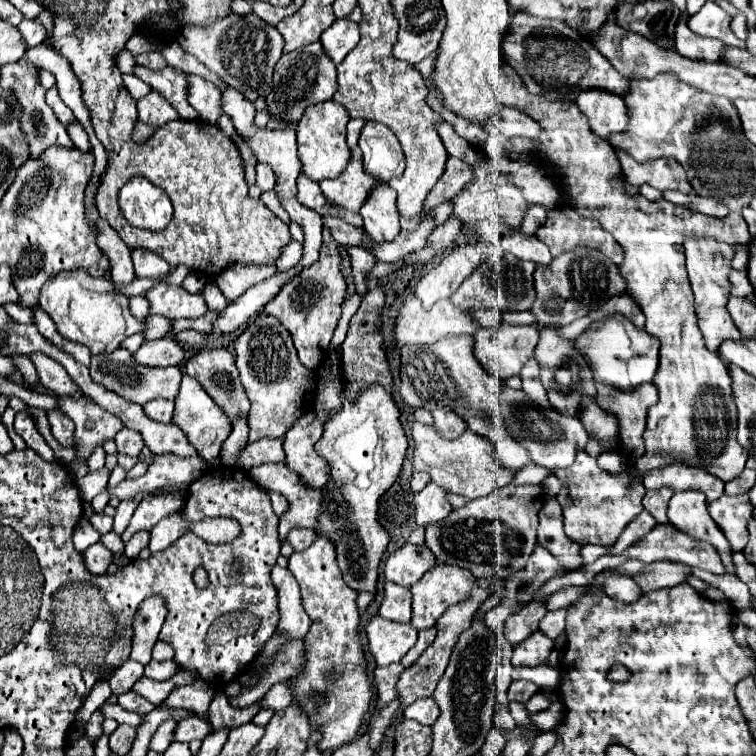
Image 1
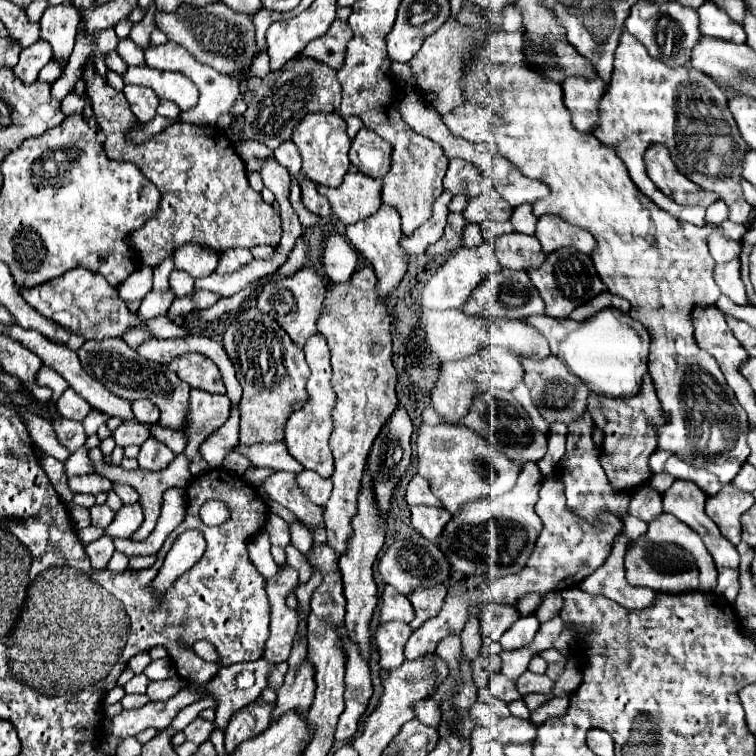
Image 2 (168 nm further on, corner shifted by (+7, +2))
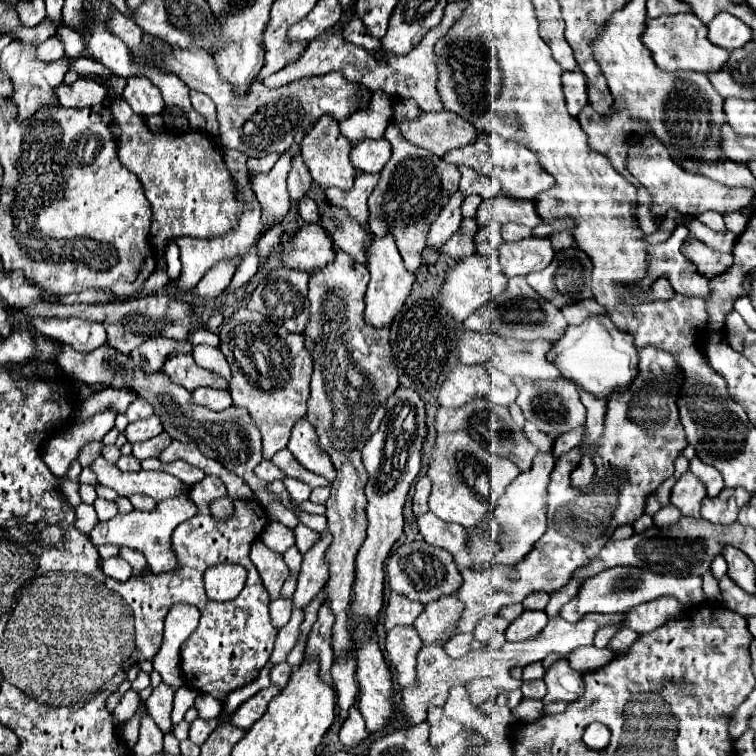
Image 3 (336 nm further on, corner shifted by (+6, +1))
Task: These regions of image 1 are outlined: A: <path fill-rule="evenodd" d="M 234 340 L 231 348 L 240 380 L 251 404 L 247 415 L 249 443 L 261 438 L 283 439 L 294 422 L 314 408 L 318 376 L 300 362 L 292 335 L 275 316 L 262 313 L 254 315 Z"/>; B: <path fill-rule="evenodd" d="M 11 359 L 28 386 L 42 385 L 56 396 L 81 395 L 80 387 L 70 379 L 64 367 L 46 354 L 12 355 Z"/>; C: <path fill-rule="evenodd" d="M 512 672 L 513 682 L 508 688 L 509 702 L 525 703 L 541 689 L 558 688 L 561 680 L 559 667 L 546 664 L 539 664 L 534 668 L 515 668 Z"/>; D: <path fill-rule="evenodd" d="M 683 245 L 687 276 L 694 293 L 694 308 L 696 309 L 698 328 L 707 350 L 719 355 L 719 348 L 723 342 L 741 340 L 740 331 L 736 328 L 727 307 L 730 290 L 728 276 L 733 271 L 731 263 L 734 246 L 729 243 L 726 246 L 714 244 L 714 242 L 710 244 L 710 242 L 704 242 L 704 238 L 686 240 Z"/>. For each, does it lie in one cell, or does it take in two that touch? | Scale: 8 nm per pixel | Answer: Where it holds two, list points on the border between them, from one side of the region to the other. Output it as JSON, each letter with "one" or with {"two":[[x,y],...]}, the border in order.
{"A":"one","B":{"two":[[29,357],[34,366],[39,384]]},"C":{"two":[[513,680],[526,679],[532,681],[540,689]]},"D":"one"}

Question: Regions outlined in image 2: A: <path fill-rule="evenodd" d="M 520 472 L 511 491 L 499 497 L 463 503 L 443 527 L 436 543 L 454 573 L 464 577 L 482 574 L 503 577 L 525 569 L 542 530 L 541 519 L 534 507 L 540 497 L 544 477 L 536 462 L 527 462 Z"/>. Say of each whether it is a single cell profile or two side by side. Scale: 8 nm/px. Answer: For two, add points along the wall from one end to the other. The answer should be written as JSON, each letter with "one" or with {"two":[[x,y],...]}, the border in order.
{"A":"one"}

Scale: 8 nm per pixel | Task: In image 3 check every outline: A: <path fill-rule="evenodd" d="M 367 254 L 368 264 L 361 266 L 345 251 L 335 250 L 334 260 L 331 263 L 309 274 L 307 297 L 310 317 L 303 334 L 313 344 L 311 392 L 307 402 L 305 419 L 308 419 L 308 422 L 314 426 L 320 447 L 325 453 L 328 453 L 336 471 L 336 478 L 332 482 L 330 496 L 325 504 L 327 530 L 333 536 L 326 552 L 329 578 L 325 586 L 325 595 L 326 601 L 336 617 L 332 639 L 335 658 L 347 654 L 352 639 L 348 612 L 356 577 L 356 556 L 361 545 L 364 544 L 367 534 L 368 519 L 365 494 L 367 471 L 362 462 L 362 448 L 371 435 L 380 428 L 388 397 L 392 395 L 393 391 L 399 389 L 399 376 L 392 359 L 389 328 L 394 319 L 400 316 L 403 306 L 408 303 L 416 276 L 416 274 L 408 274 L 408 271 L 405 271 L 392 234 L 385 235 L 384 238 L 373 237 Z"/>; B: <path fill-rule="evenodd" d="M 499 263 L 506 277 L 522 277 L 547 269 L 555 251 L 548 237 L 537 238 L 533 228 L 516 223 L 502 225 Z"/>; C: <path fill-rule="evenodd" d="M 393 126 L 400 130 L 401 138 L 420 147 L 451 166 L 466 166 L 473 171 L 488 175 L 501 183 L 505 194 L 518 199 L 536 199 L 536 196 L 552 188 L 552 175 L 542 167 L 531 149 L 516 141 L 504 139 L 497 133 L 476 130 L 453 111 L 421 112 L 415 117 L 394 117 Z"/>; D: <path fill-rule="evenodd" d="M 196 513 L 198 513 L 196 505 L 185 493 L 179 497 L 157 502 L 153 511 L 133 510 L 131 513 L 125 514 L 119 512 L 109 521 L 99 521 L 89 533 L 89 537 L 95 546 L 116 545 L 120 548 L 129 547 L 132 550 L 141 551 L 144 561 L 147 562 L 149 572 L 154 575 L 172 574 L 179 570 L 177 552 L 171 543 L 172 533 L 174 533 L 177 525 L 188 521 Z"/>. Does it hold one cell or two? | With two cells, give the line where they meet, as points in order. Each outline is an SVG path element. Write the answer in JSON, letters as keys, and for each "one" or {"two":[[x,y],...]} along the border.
{"A":{"two":[[367,266],[368,281],[363,298],[363,320],[377,328],[388,328]]},"B":{"two":[[534,236],[518,240],[503,242]]},"C":{"two":[[479,132],[472,142],[455,149],[450,149],[443,158]]},"D":"one"}

